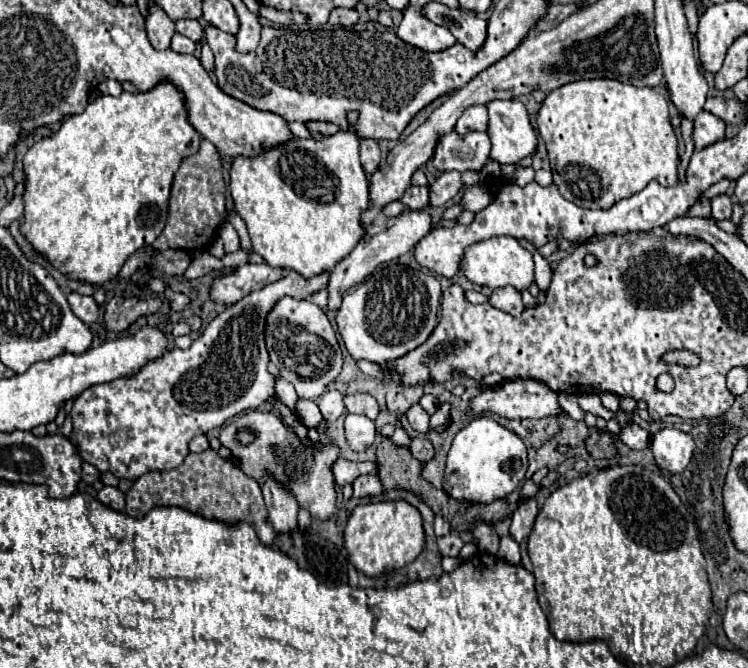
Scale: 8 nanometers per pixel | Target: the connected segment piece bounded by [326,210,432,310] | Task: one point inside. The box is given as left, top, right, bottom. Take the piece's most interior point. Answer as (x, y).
(383, 242)

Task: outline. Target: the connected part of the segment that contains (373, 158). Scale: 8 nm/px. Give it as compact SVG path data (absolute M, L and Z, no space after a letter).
M360 140L360 162L368 174L374 174L380 164L380 148L376 140Z

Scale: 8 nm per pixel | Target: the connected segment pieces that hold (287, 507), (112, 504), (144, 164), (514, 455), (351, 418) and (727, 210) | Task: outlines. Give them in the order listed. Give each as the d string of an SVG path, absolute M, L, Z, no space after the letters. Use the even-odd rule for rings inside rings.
M266 480L266 484L262 486L262 494L268 508L268 520L272 522L274 530L296 530L298 504L294 496L276 480Z
M104 486L98 492L98 500L116 512L124 512L124 494L114 486Z
M162 82L156 88L152 88L150 92L138 92L138 94L130 94L130 92L122 92L122 96L114 98L114 96L102 96L98 100L94 100L92 104L86 106L86 110L82 114L70 116L62 122L60 130L56 134L52 134L50 138L42 138L38 140L24 156L24 174L26 174L26 182L24 182L24 220L20 224L20 232L22 236L32 244L34 252L44 256L56 270L60 270L66 278L70 280L78 280L82 284L92 284L92 286L102 286L108 280L116 278L120 268L124 266L124 262L140 248L144 246L152 246L154 240L160 236L166 216L168 216L168 198L170 198L170 186L172 186L172 178L174 172L178 170L182 158L192 156L198 152L200 148L200 134L192 128L192 124L186 118L186 106L184 106L184 96L170 84L170 82Z
M482 416L482 418L472 420L468 426L464 426L454 436L454 442L450 446L450 452L448 452L448 458L446 458L446 466L444 466L444 488L446 488L448 496L458 500L458 502L490 504L494 500L506 498L512 490L516 490L516 486L524 480L528 465L528 453L524 442L514 432L506 430L504 426L500 426L492 418ZM480 482L486 482L488 488L484 488Z
M358 414L346 416L346 440L350 450L364 452L368 446L372 446L374 436L376 436L376 430L370 418L358 416Z
M718 194L710 200L712 204L712 218L728 220L732 216L732 200L728 194Z

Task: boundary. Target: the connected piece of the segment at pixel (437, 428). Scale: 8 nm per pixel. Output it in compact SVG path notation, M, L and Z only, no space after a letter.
M447 402L441 403L440 408L436 410L434 416L430 416L430 430L432 432L444 432L448 430L452 424L452 418L450 418L450 404Z

